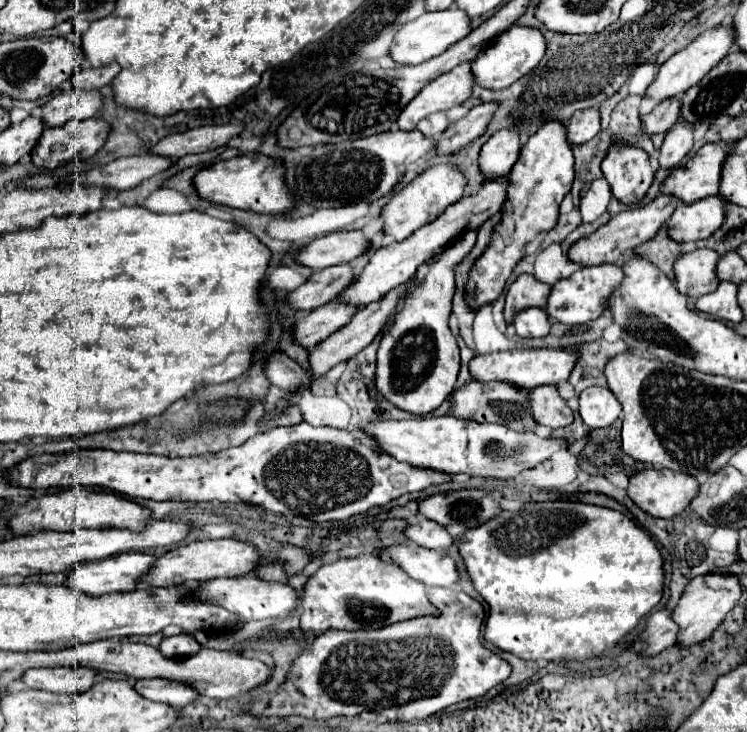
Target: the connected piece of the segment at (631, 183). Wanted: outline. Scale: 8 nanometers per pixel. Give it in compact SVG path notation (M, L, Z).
M615 144L601 164L613 196L623 204L637 204L653 182L653 168L647 152L635 146Z

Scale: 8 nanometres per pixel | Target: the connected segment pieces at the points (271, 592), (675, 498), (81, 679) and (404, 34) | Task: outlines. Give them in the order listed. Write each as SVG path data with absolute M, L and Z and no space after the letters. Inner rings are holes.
M215 578L211 582L203 582L193 590L193 596L207 604L217 604L235 614L241 622L249 620L265 620L265 618L279 618L293 610L299 600L299 592L293 590L287 582L265 582L259 578Z
M645 468L637 474L633 474L629 478L629 486L627 486L627 494L629 498L647 514L655 516L655 518L673 518L677 514L683 512L683 508L689 506L689 502L697 496L699 492L699 484L693 476L681 474L681 472L671 472L667 468Z
M31 668L25 670L25 674L21 676L21 682L27 688L35 688L35 690L47 690L47 692L55 692L55 694L79 694L89 690L89 686L93 684L95 678L95 670L89 668Z
M459 8L425 12L417 20L401 26L401 30L395 34L395 40L391 44L391 58L397 64L421 64L425 60L431 60L431 58L443 54L451 44L465 38L471 30L473 30L471 18L467 18L467 14L463 14L463 10L459 10Z

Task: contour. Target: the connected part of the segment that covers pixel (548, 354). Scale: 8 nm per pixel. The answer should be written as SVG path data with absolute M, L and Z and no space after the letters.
M539 348L539 350L511 350L511 352L493 352L493 354L485 354L485 356L475 356L469 362L469 370L471 376L479 382L491 382L491 380L499 380L499 382L509 382L515 384L519 388L527 388L533 390L537 386L543 384L563 384L569 376L571 370L577 362L577 348Z

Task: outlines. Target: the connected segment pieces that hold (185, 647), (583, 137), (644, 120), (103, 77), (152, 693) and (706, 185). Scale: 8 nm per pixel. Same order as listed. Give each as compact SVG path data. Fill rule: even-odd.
M179 634L173 638L163 638L163 642L159 644L159 650L163 656L171 656L171 658L191 656L201 650L201 644L189 634Z
M583 108L571 116L567 122L569 142L571 144L583 144L591 140L601 130L601 114L599 108Z
M679 96L677 98L669 98L661 104L657 104L653 108L653 112L649 112L647 116L641 116L641 132L645 136L655 136L655 134L665 134L667 130L671 130L679 118Z
M109 64L103 68L87 68L87 70L77 70L73 74L73 88L75 90L99 90L107 86L115 74L119 72L119 64Z
M151 678L151 680L135 680L135 690L139 694L143 694L143 698L153 700L153 702L165 702L173 708L181 708L187 706L189 702L193 702L199 694L189 688L183 686L179 682L171 682L171 680L163 680L163 678Z
M723 140L705 144L693 158L671 172L661 186L661 194L675 194L685 204L715 196L719 192L723 162L729 154L731 144Z

